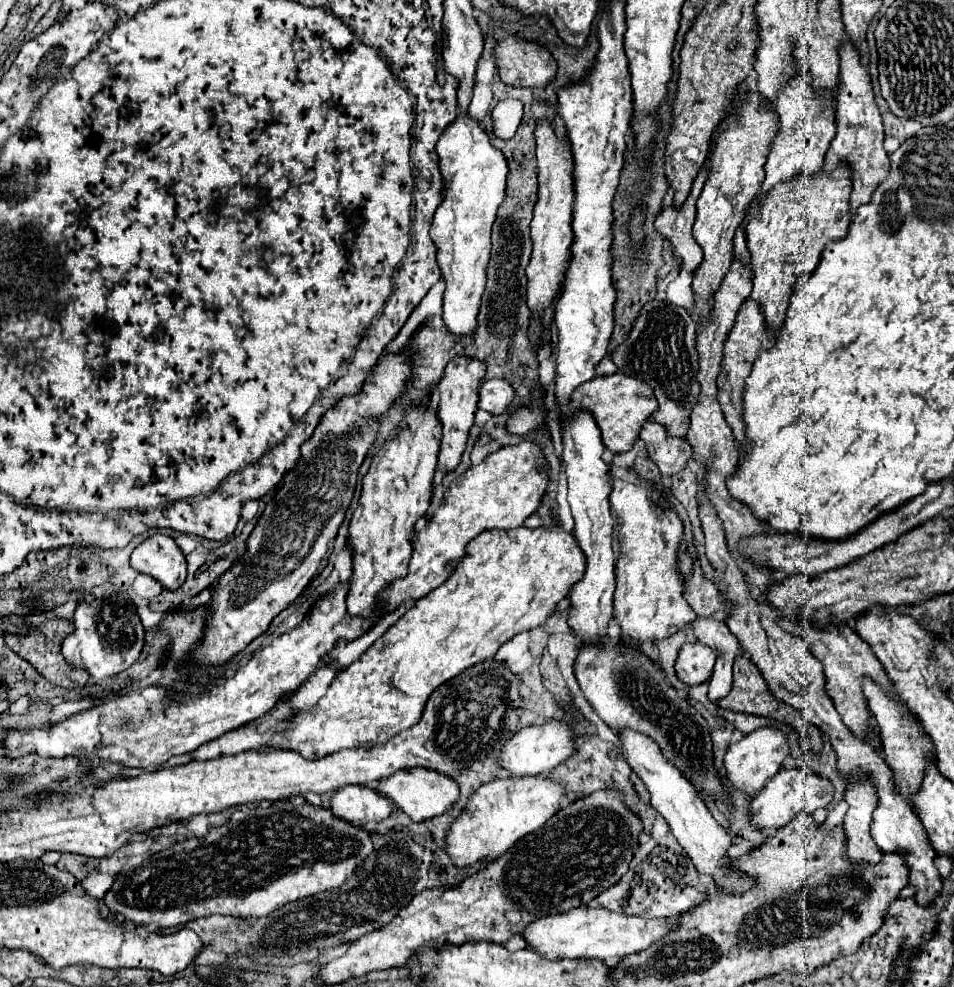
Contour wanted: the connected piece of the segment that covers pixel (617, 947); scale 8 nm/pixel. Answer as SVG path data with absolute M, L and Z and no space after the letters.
M579 906L565 914L545 916L531 922L523 930L523 938L529 948L539 952L545 958L599 958L609 966L617 964L625 956L637 954L643 948L649 948L657 940L663 940L669 932L677 928L675 920L669 918L643 918L643 916L625 916L619 912L609 912L607 908L589 908Z

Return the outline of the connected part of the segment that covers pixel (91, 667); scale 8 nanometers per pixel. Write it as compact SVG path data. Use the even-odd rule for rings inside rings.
M87 598L77 604L73 614L75 630L65 636L61 652L73 666L85 668L93 678L107 678L127 670L143 648L145 630L131 600L125 598Z

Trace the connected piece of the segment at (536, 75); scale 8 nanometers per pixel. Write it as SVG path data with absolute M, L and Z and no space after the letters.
M503 38L497 42L493 56L501 80L515 88L545 88L557 72L555 58L535 42L519 44L513 38Z

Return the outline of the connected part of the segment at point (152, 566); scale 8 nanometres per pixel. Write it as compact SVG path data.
M153 534L139 544L131 554L131 566L153 576L167 590L177 590L187 578L187 560L175 540L165 534Z

